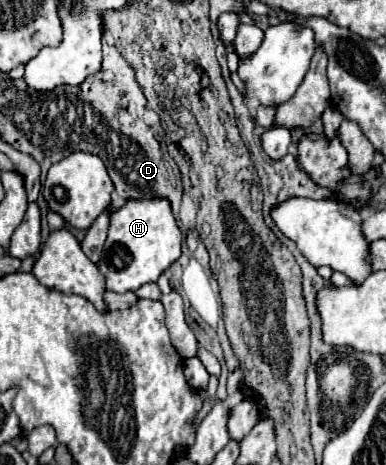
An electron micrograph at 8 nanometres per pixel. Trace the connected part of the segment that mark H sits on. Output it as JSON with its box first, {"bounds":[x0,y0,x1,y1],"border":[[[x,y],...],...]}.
{"bounds":[98,199,182,293],"border":[[[166,199],[128,201],[122,209],[110,211],[110,231],[102,249],[98,269],[106,277],[106,287],[114,293],[136,291],[146,283],[156,283],[182,249],[182,233]]]}

